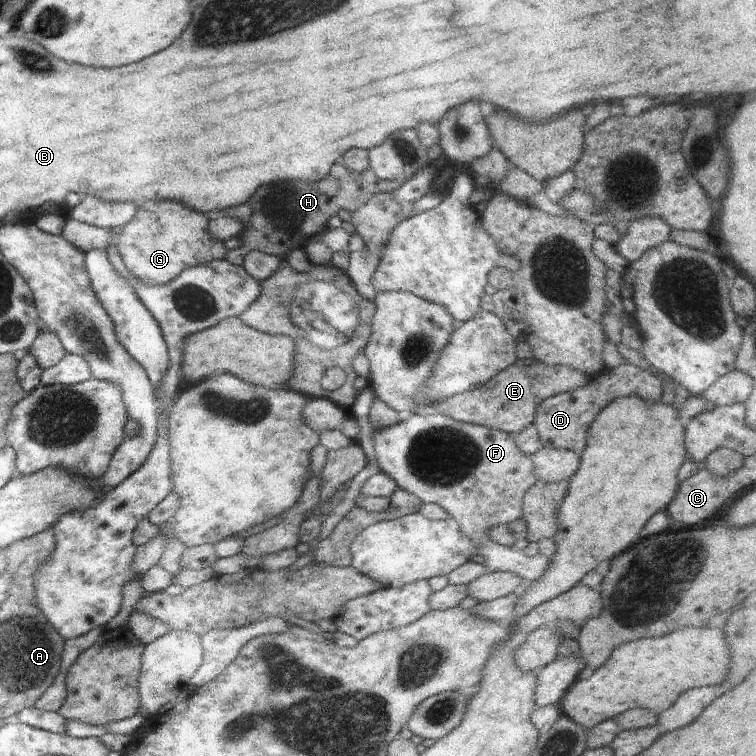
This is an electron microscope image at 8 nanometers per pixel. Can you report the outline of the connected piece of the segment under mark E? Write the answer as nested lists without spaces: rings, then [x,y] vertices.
[[[534,357],[519,359],[495,374],[486,384],[436,402],[433,411],[464,424],[487,426],[516,436],[532,426],[541,402],[557,394],[579,389],[587,382],[588,376],[578,369],[566,365],[547,365]]]

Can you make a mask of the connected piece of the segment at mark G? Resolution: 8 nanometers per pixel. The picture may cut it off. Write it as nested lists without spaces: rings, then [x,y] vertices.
[[[152,200],[144,202],[136,218],[121,231],[111,231],[70,219],[65,222],[60,234],[83,253],[114,247],[118,249],[126,268],[144,284],[165,285],[178,278],[184,269],[225,258],[228,250],[224,242],[216,240],[209,233],[208,225],[208,217],[190,206],[184,206],[182,202]]]

